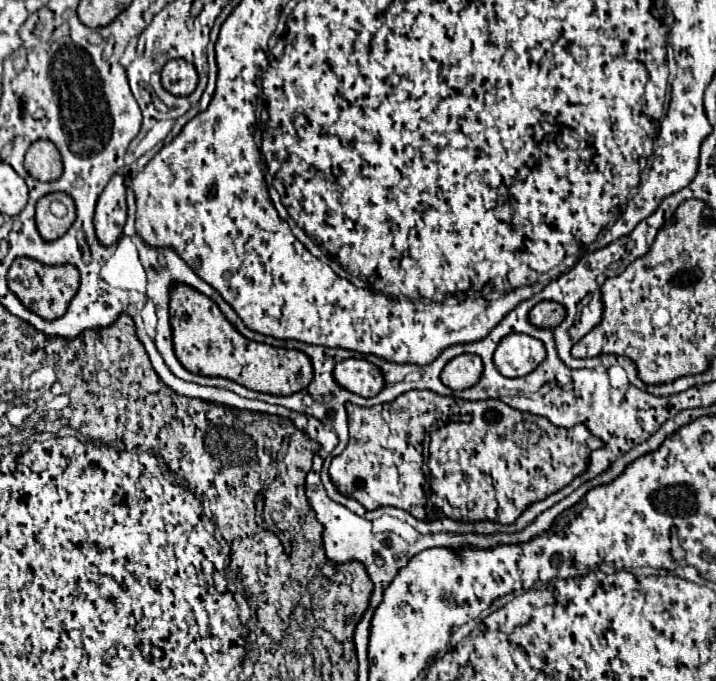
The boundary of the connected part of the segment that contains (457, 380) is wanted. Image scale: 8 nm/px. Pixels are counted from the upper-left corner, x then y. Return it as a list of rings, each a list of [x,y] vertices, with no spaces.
[[[464,353],[464,355],[458,355],[458,357],[450,359],[444,365],[444,369],[440,373],[440,379],[450,389],[458,391],[458,389],[472,387],[480,379],[480,375],[482,375],[482,361],[480,361],[480,357]]]

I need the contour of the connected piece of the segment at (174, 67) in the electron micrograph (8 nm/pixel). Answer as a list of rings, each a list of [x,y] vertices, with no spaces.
[[[170,59],[162,69],[162,85],[172,95],[190,95],[198,85],[196,67],[184,59]]]

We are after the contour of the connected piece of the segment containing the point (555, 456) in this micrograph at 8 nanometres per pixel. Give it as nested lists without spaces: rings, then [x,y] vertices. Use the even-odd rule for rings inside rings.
[[[408,391],[404,395],[400,395],[398,399],[394,399],[392,403],[380,403],[374,407],[358,407],[352,403],[346,403],[346,413],[348,413],[348,425],[350,425],[350,441],[348,447],[334,457],[334,461],[330,463],[330,477],[332,481],[340,487],[340,491],[348,497],[354,497],[356,501],[360,501],[368,511],[374,511],[378,507],[398,507],[404,509],[408,513],[412,513],[416,519],[422,521],[434,521],[440,517],[454,517],[454,519],[464,519],[464,521],[482,521],[482,519],[492,519],[492,521],[500,521],[500,523],[514,523],[516,517],[526,509],[526,505],[540,501],[544,497],[548,497],[550,493],[562,489],[564,485],[568,485],[574,477],[578,477],[584,469],[586,469],[586,457],[590,451],[602,447],[602,441],[598,437],[594,437],[586,425],[574,425],[570,429],[562,429],[552,425],[550,421],[546,421],[546,417],[538,417],[532,413],[522,413],[518,409],[512,409],[510,405],[502,403],[500,399],[486,399],[486,401],[464,401],[458,397],[444,397],[438,395],[434,391]],[[430,439],[430,447],[428,447],[428,469],[430,469],[430,477],[424,475],[424,457],[422,457],[422,443],[426,443]]]

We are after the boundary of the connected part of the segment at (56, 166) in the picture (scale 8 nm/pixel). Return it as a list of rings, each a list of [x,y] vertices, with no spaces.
[[[36,141],[26,153],[26,171],[38,181],[56,181],[64,167],[62,157],[52,141]]]

